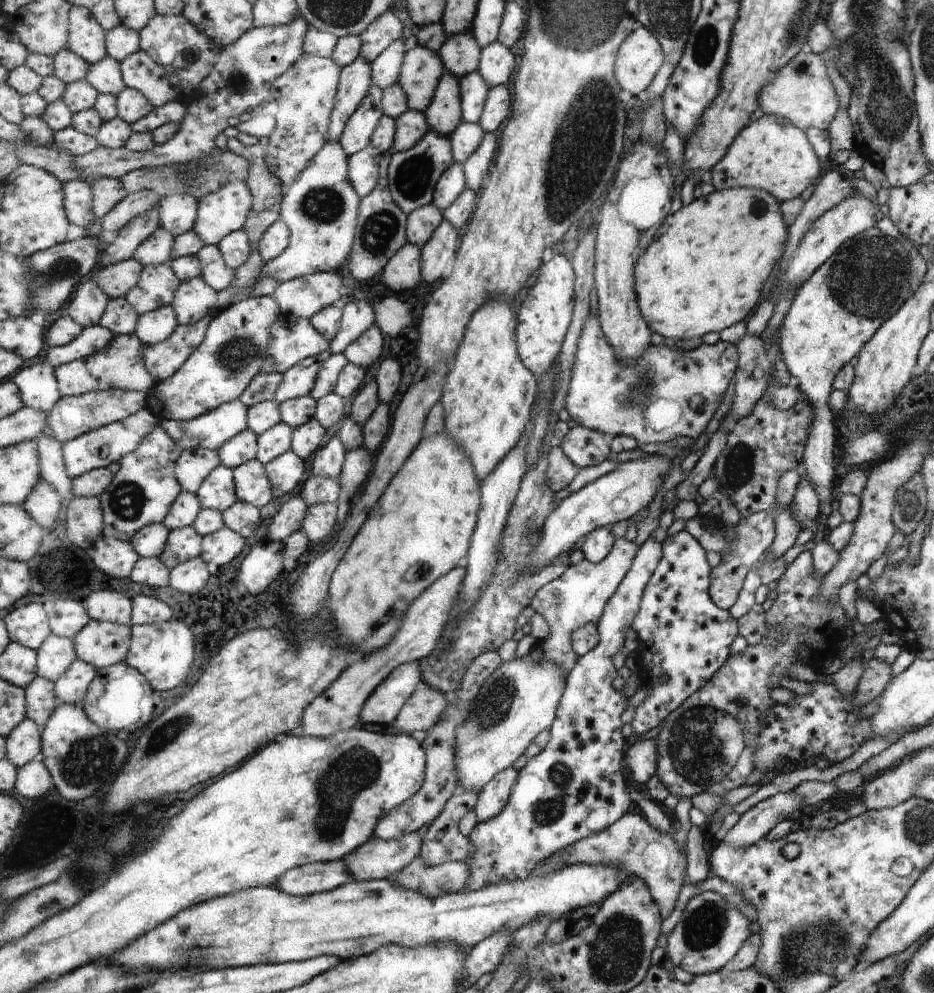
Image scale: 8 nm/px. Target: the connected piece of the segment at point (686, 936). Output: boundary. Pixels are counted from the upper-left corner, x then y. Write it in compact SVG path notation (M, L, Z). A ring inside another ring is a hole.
M707 891L690 898L680 922L667 936L665 956L686 972L698 976L716 972L731 963L748 939L748 920L718 892Z

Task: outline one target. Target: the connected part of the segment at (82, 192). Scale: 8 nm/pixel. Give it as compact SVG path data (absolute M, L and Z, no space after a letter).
M86 180L66 182L66 208L68 218L74 225L90 228L96 222L94 214L94 194L92 185Z

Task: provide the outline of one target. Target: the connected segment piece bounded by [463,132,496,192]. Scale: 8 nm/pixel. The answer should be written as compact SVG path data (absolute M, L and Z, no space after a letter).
M486 132L480 146L464 162L463 170L467 178L467 188L472 188L474 192L481 191L482 184L486 183L484 180L487 179L494 160L494 148L496 148L496 138L494 134Z

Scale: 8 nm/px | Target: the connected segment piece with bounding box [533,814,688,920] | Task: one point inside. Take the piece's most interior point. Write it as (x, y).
(649, 854)

